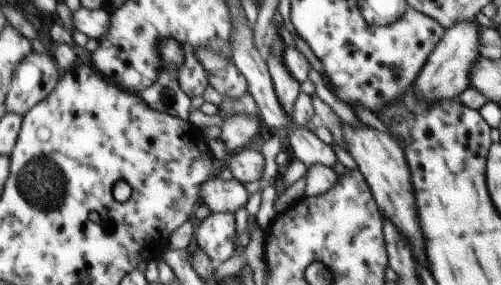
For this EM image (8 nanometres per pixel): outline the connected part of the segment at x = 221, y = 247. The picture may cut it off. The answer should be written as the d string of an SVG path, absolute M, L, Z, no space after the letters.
M231 212L211 213L195 226L196 241L216 265L229 261L237 251L237 219Z

